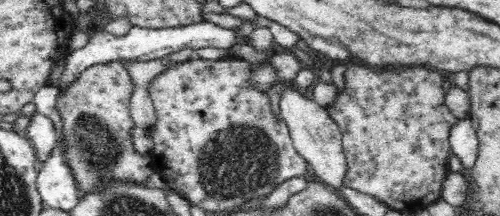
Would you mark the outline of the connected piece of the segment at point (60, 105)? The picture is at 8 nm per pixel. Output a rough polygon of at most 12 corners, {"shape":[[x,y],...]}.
{"shape":[[120,62],[59,88],[55,151],[81,197],[144,187]]}

